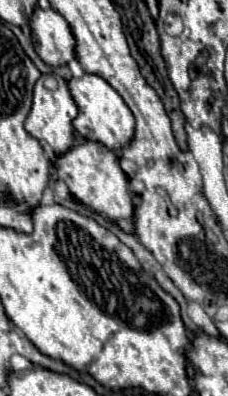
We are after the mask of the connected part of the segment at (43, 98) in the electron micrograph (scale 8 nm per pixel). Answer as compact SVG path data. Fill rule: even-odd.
M58 76L58 90L50 92L42 86L42 82L38 80L34 86L34 104L30 110L30 116L26 120L26 130L32 138L36 140L44 140L56 156L66 154L72 146L76 146L76 132L72 130L72 122L78 114L78 106L76 102L72 102L72 96L68 94L68 86L66 82Z

